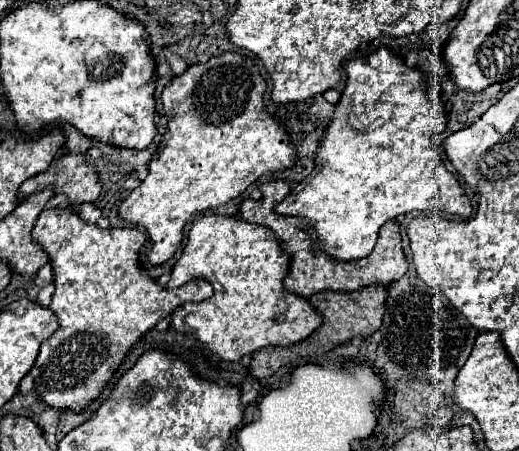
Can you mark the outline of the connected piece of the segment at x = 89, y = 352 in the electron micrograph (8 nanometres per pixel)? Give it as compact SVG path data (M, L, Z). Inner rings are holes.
M49 208L49 210L43 210L43 212L39 214L39 218L37 218L35 228L33 228L33 238L35 238L35 240L43 246L43 250L49 254L51 264L53 264L53 270L55 270L55 294L53 294L53 300L51 300L51 306L49 306L49 308L57 314L59 330L57 330L49 340L45 340L45 344L41 344L41 352L39 352L37 362L35 362L35 366L33 366L33 370L31 370L29 374L31 374L33 380L35 380L35 388L37 388L39 396L45 398L45 402L47 402L49 406L53 406L53 408L79 412L79 410L83 410L85 406L89 406L89 404L101 394L101 390L105 388L105 384L111 380L113 372L119 368L119 364L123 362L123 358L125 358L125 354L129 352L129 348L131 348L149 328L153 328L157 322L161 322L165 316L169 316L169 314L171 314L173 310L177 310L181 304L185 304L185 302L201 302L201 300L207 300L207 298L213 296L213 286L211 286L211 282L201 280L201 278L189 280L189 282L183 284L181 288L161 288L155 278L151 278L141 266L137 266L137 264L139 264L139 250L141 250L141 246L143 246L143 242L145 242L145 234L143 234L141 230L137 230L137 228L105 228L105 230L101 230L97 224L89 224L89 222L81 220L75 208Z

